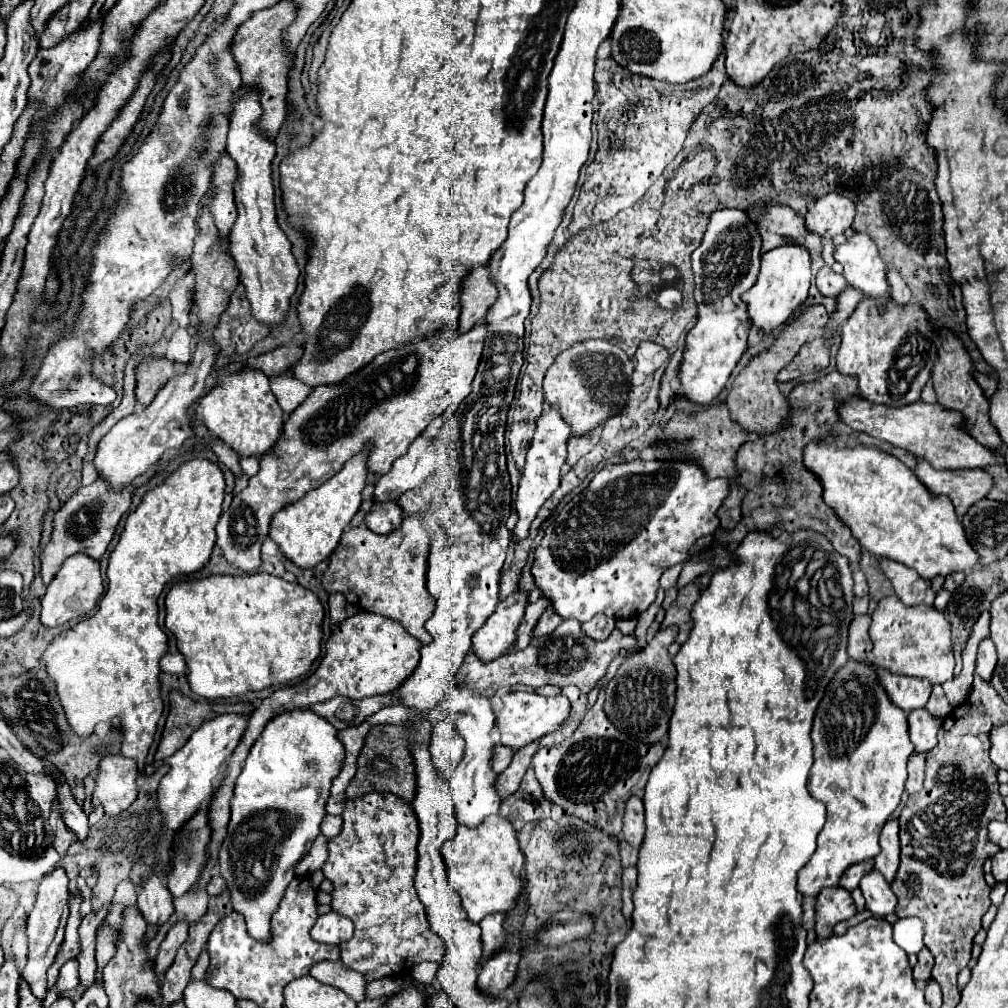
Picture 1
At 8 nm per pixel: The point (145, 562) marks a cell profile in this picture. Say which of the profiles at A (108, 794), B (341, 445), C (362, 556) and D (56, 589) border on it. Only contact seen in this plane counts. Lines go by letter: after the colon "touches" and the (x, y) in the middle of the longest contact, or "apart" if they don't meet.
A: touches (131, 759)
B: touches (215, 530)
C: apart
D: touches (95, 608)

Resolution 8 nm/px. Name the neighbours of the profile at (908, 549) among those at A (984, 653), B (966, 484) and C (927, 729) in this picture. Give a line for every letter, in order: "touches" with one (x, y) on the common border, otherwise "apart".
A: apart
B: touches (936, 494)
C: apart

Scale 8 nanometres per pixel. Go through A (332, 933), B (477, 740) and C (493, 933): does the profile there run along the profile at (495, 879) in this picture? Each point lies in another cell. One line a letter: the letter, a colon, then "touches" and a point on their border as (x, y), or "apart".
A: apart
B: touches (478, 823)
C: touches (490, 914)

